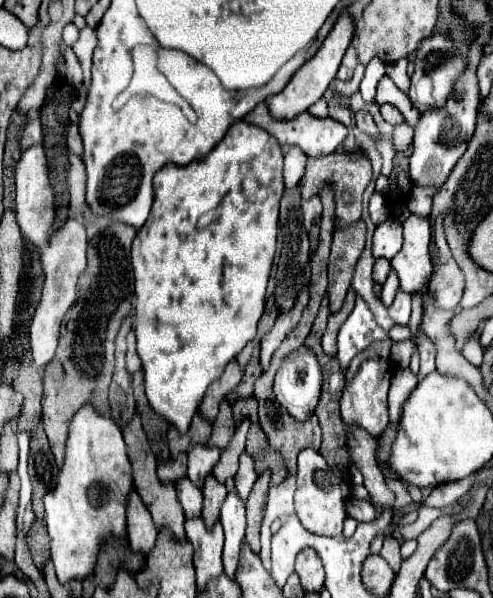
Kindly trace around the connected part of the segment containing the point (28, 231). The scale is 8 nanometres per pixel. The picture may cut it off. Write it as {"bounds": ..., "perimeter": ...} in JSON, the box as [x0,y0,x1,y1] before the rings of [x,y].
{"bounds":[16,145,86,367],"perimeter":[[[32,145],[30,149],[26,149],[16,165],[16,219],[20,225],[20,231],[24,235],[24,239],[38,251],[40,257],[40,265],[44,271],[44,287],[42,287],[42,297],[40,303],[36,307],[36,313],[32,317],[32,325],[30,325],[30,351],[32,351],[32,363],[36,367],[40,365],[48,365],[48,361],[54,357],[56,347],[58,347],[58,333],[60,333],[60,323],[62,317],[66,315],[66,311],[72,307],[72,303],[76,301],[76,283],[78,277],[82,275],[82,271],[86,269],[86,229],[82,223],[78,223],[76,219],[68,219],[66,223],[62,223],[58,229],[54,227],[56,223],[56,207],[54,207],[54,191],[50,185],[50,171],[48,171],[48,163],[46,163],[46,155],[42,145]]]}

